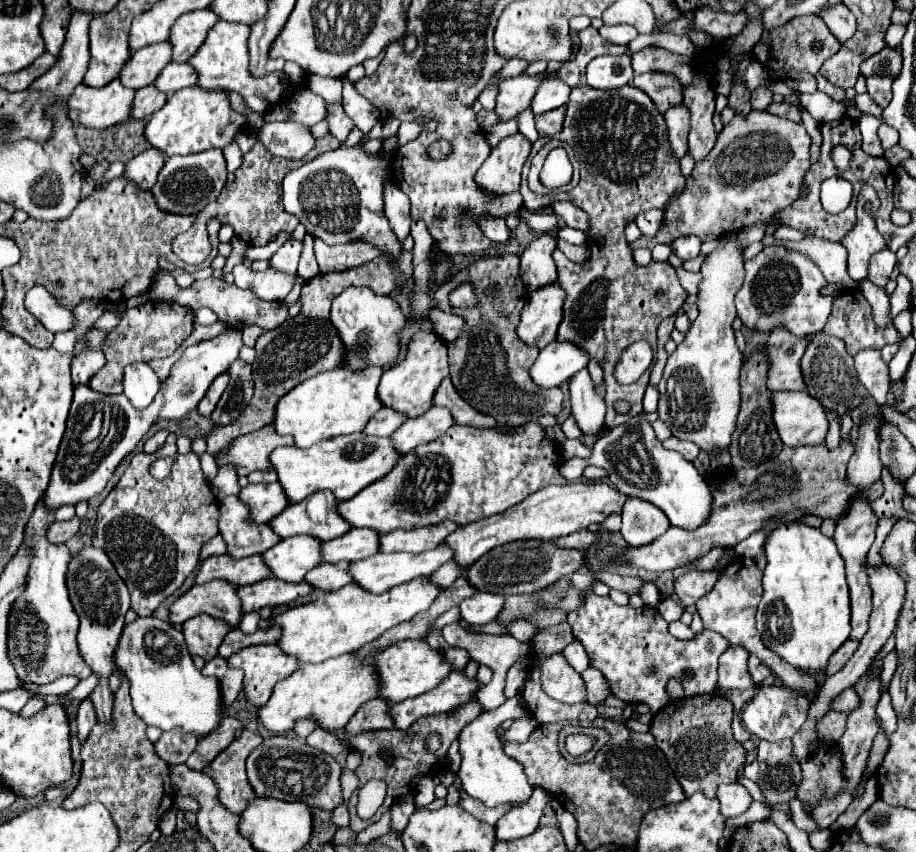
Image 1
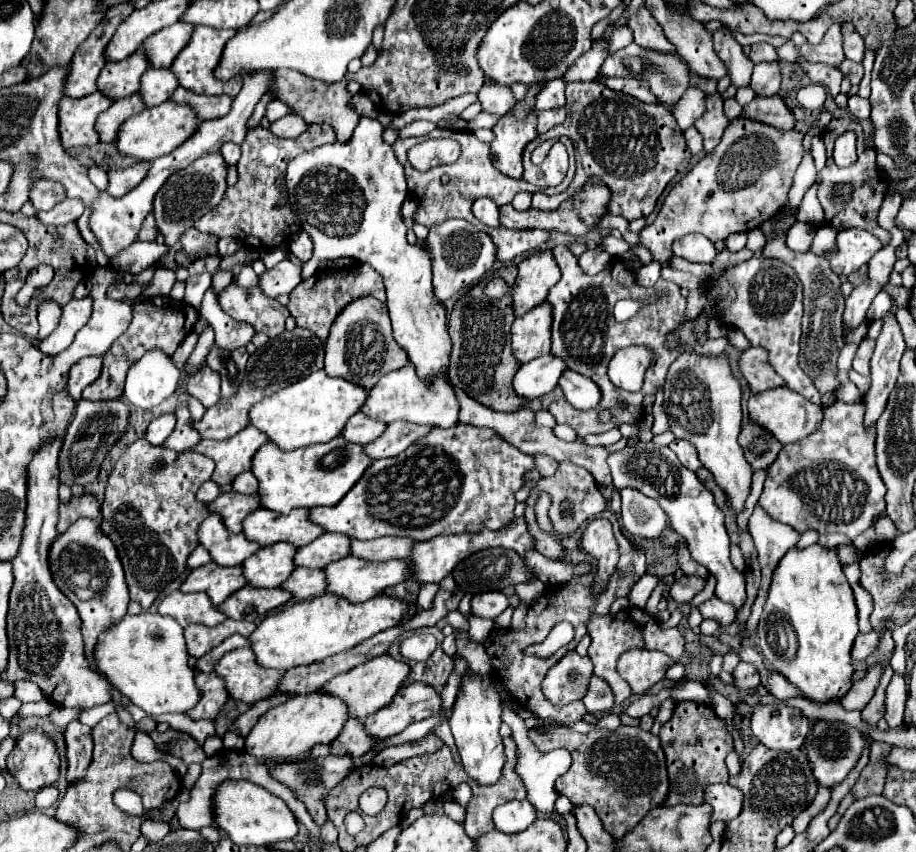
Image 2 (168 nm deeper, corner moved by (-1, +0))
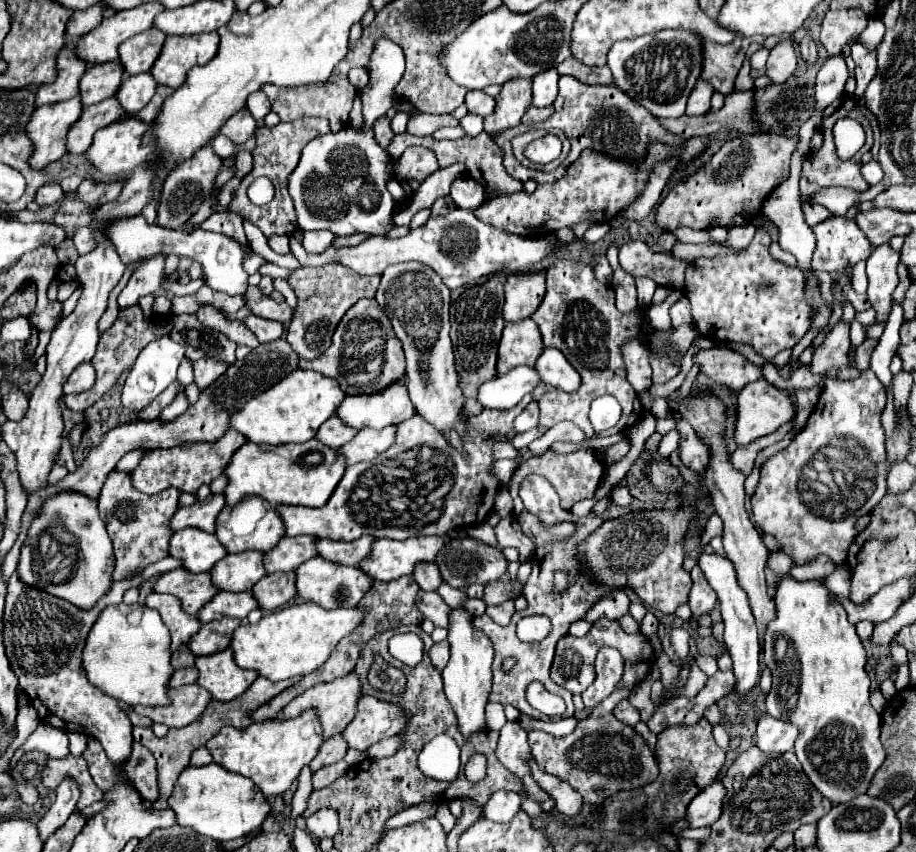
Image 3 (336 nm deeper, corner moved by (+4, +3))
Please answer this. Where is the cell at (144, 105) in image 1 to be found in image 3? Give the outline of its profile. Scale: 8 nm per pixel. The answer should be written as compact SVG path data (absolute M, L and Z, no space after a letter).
M108 98L104 102L84 106L80 118L70 126L68 136L66 136L66 148L72 154L86 152L86 146L90 146L92 136L96 130L116 122L122 116L122 106L118 106L116 98Z

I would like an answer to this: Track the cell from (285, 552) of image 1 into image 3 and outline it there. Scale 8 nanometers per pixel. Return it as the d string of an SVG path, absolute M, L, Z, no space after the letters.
M252 550L250 554L230 554L224 556L212 570L212 584L226 592L246 592L250 590L266 570L262 570L262 554Z

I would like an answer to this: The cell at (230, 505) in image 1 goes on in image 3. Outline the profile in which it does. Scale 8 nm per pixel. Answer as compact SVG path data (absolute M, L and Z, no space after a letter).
M182 530L170 538L170 556L182 562L182 568L200 574L208 572L220 558L226 556L222 544L214 534L206 534L202 530Z

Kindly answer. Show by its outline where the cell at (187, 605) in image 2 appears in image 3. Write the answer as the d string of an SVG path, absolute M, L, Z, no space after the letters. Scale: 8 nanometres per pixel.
M152 592L145 600L145 604L152 609L158 610L164 624L168 626L172 634L172 644L170 650L178 650L180 646L188 644L188 640L198 632L202 626L196 616L188 616L182 606L178 606L178 598L170 594L158 594Z

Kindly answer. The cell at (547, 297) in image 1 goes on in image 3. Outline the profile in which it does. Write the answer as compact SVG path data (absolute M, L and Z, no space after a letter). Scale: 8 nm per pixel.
M526 318L518 324L506 324L502 338L498 342L498 362L496 362L498 376L522 364L534 366L542 350L544 344L532 318Z

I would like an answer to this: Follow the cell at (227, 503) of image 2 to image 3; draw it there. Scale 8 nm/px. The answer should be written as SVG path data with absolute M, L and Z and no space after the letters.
M210 494L202 502L196 502L186 508L178 508L168 522L168 528L172 532L184 530L184 528L198 528L214 534L214 518L218 516L218 510L222 510L222 506L224 506L222 494Z

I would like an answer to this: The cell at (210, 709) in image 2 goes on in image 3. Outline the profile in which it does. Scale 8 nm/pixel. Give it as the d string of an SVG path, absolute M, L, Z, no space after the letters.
M198 684L180 686L170 690L168 694L170 704L168 706L134 706L134 712L150 718L152 722L166 724L170 728L182 728L198 718L198 714L206 708L206 702L210 700L210 692L198 688Z

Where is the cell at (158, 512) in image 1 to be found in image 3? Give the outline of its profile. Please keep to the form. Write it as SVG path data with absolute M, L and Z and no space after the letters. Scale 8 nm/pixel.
M112 472L98 498L100 518L106 520L106 530L114 544L116 564L112 572L112 580L124 580L146 568L150 562L166 558L166 546L172 536L166 520L172 518L174 510L178 510L180 490L164 490L158 494L144 494L130 484L130 476L122 472Z

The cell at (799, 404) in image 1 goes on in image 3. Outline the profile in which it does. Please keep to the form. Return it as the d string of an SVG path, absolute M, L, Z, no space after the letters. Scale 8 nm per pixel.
M758 378L756 382L746 384L738 392L738 402L736 402L736 428L734 428L734 440L738 446L750 444L756 438L772 434L778 426L788 422L794 416L794 404L788 392L774 388L768 384L764 378Z

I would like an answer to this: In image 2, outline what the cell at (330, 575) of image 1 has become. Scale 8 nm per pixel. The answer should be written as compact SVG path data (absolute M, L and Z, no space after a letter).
M297 567L295 573L291 573L289 581L281 585L283 589L291 591L297 599L309 599L309 597L319 597L327 589L327 577L323 569L307 569L307 567Z

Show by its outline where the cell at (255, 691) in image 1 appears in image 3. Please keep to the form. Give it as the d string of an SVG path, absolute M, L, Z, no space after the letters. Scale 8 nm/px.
M232 650L212 654L210 658L196 658L198 670L196 684L210 690L210 696L220 702L228 702L246 692L246 688L256 680L258 674L252 670L242 670L234 664Z

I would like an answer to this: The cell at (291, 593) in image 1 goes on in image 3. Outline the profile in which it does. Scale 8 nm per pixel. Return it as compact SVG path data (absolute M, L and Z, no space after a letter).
M218 592L198 612L198 620L202 624L212 622L212 620L220 620L224 616L242 620L254 608L258 608L258 606L256 606L256 600L254 600L254 596L250 592L238 592L238 594L234 594L234 592Z

